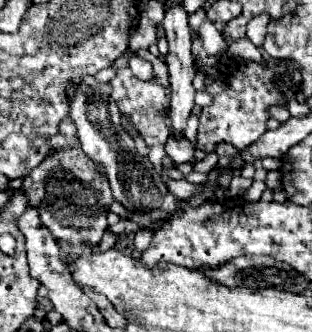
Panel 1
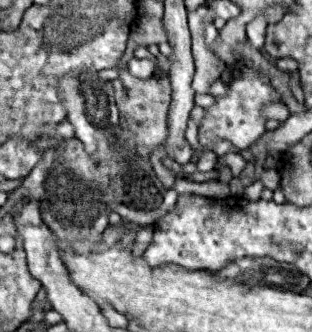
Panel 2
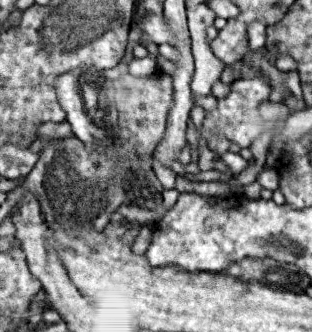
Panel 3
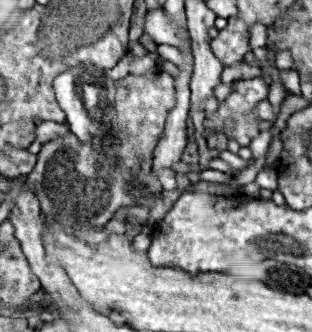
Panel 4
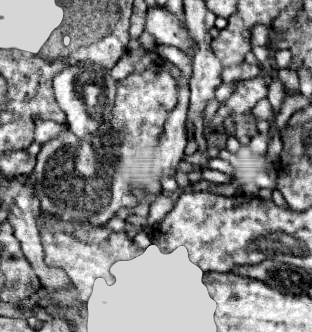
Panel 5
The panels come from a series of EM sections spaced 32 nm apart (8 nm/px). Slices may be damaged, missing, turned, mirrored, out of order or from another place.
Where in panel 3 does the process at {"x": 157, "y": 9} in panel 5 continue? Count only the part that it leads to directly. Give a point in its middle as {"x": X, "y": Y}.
{"x": 154, "y": 29}

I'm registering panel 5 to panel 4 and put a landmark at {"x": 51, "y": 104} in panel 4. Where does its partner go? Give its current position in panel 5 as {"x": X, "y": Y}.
{"x": 51, "y": 104}

